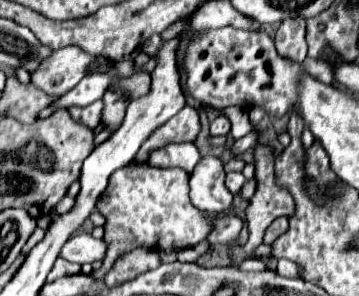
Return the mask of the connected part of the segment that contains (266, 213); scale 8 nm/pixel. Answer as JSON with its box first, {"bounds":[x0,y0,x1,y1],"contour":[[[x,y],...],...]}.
{"bounds":[231,143,295,265],"contour":[[[257,143],[257,145],[255,145],[255,153],[253,153],[253,161],[255,161],[257,191],[255,191],[255,195],[251,197],[249,207],[247,207],[247,211],[245,211],[245,223],[247,223],[247,229],[249,229],[249,241],[247,241],[245,247],[233,247],[233,249],[231,249],[233,265],[239,265],[247,255],[251,255],[251,253],[255,251],[257,245],[261,245],[265,229],[267,229],[277,217],[293,217],[293,213],[295,213],[295,199],[293,199],[293,195],[291,195],[283,185],[279,185],[277,179],[275,179],[275,169],[273,169],[275,151],[273,151],[273,147]]]}

